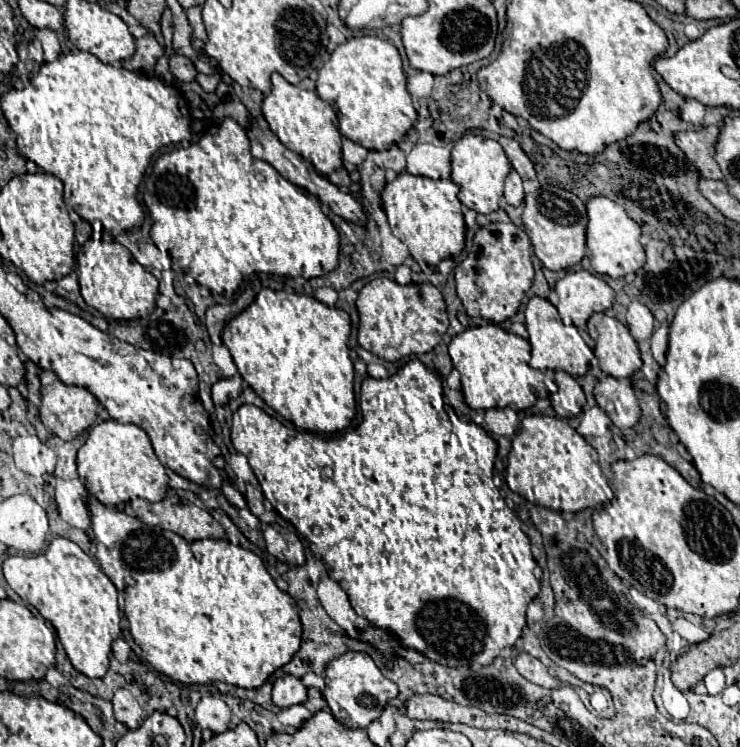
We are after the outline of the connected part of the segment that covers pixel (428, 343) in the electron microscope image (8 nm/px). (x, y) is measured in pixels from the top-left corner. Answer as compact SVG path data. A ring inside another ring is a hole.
M374 278L360 290L356 308L360 314L358 344L388 362L396 362L410 354L430 352L448 330L446 302L432 284L402 286L388 278Z

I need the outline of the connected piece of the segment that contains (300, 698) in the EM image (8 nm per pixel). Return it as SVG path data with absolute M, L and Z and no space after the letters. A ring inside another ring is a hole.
M286 674L286 676L282 676L274 682L272 700L280 708L288 708L288 706L294 706L294 704L304 704L308 700L306 686L302 684L300 678Z

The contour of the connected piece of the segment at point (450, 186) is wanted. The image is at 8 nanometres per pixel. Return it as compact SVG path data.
M408 172L386 184L382 208L388 214L392 234L408 246L414 260L436 266L440 260L454 258L464 250L464 218L458 190L452 180L432 180Z

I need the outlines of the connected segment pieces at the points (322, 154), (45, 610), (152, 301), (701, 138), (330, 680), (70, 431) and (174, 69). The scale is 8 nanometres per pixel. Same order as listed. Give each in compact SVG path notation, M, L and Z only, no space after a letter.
M272 74L272 92L262 102L262 114L270 130L278 136L278 140L292 152L300 154L306 162L310 162L316 168L316 172L330 174L342 166L342 134L338 130L338 116L328 102L318 98L316 92L302 90L284 80L280 74Z
M54 538L38 556L8 556L2 566L10 588L50 620L72 666L88 678L102 678L110 664L110 644L120 634L120 608L116 586L100 566L68 538Z
M98 234L88 238L76 255L76 267L82 298L102 316L119 321L133 321L148 316L156 306L158 278L140 266L128 248L114 240L102 240Z
M704 126L700 130L674 132L672 134L676 146L686 154L686 158L694 164L702 178L720 180L720 168L712 158L712 146L718 138L718 126Z
M346 652L334 658L328 664L324 678L326 688L322 696L326 698L334 718L346 728L366 728L382 714L384 706L398 696L398 686L378 670L374 660L366 652Z
M44 370L40 376L42 382L42 406L40 406L40 418L44 426L62 440L74 440L80 432L90 428L96 422L96 408L98 400L94 394L90 394L86 388L80 386L68 386L64 384L52 370Z
M172 54L168 60L168 66L170 66L172 76L180 82L192 82L196 76L196 68L194 68L192 60L188 60L182 54Z

